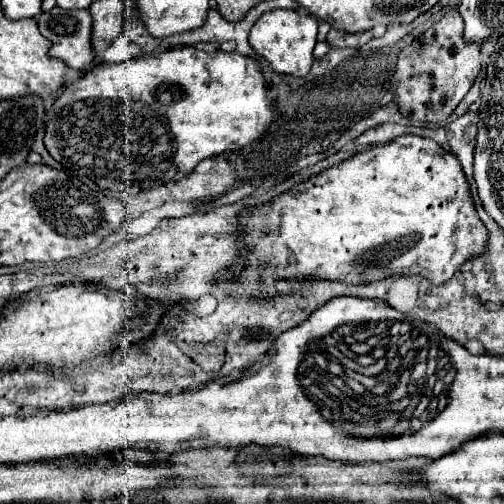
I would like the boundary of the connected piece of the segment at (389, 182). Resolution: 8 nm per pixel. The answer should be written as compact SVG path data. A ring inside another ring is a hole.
M401 136L389 144L377 144L373 148L357 152L349 160L345 160L337 166L331 166L329 170L325 170L325 172L309 178L307 182L295 186L293 190L277 196L265 208L261 206L261 208L255 208L249 212L243 210L241 212L241 226L245 232L257 232L257 234L249 236L251 242L245 246L249 250L249 254L247 254L249 268L247 268L247 272L243 272L243 282L249 286L249 290L255 296L271 294L275 278L297 278L297 276L339 280L345 284L369 284L369 282L377 282L377 280L385 280L385 278L397 278L397 276L421 276L423 280L431 282L433 286L439 286L439 284L447 282L455 272L459 272L459 268L467 260L473 260L475 256L487 252L487 228L483 226L483 222L479 220L479 216L475 212L471 194L469 194L469 184L467 184L467 178L465 178L463 168L459 164L459 158L453 152L443 150L437 142L425 140L419 136Z

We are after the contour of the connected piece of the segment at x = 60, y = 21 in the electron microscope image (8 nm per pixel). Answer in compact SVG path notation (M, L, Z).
M55 6L51 12L43 12L37 22L41 34L53 44L49 56L61 58L75 70L83 70L95 62L91 44L93 20L89 10L63 10Z

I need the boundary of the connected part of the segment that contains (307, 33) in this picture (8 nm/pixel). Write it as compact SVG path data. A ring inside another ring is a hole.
M271 10L259 16L249 34L249 44L257 54L265 56L277 74L305 76L315 60L313 48L317 44L317 18L299 10Z

